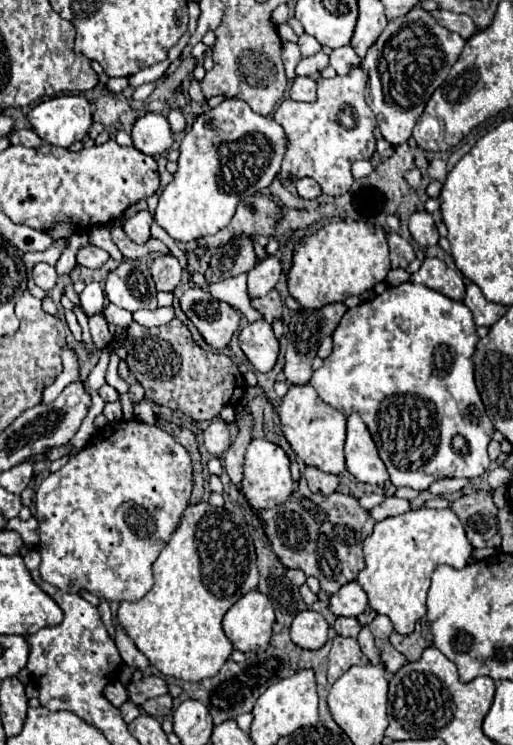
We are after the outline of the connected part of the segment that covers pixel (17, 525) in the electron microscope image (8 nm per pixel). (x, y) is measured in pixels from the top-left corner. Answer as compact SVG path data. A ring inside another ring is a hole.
M14 517L6 523L6 529L18 531L22 535L22 541L26 547L36 547L36 543L38 543L38 521L34 517L30 517L28 521L20 521L18 517Z

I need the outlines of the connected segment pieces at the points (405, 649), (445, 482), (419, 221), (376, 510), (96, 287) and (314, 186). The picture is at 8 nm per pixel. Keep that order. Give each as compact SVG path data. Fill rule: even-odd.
M418 621L414 631L412 631L410 635L400 635L400 633L394 631L394 633L390 635L390 643L392 643L402 655L406 655L408 661L416 661L416 659L420 659L422 651L430 645L430 641L426 641L426 639L422 637L421 631L421 624Z
M438 479L430 485L432 495L452 495L468 485L468 479Z
M416 211L410 221L408 221L408 229L412 239L420 245L420 247L432 247L438 243L438 229L434 225L434 217L426 211Z
M386 497L384 503L372 507L368 513L374 521L382 521L386 517L394 517L394 515L400 515L404 511L410 511L410 503L406 499L400 499L400 497Z
M94 281L94 283L86 285L86 289L80 293L80 305L88 317L104 311L104 291L102 291L100 283Z
M302 177L296 181L296 187L298 187L298 195L304 197L304 199L316 199L322 191L320 191L320 185L310 179L310 177Z

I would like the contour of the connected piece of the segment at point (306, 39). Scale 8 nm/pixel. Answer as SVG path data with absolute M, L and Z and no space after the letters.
M306 33L298 39L298 47L300 47L300 53L303 58L310 57L310 55L314 55L314 53L318 53L322 49L322 45L314 37L310 37Z

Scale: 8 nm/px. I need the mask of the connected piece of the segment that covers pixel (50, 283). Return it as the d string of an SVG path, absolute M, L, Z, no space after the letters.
M46 263L36 265L36 267L34 267L34 281L36 281L40 287L44 287L46 291L52 289L52 287L56 285L56 281L58 281L56 269L50 267L50 265L46 265Z

